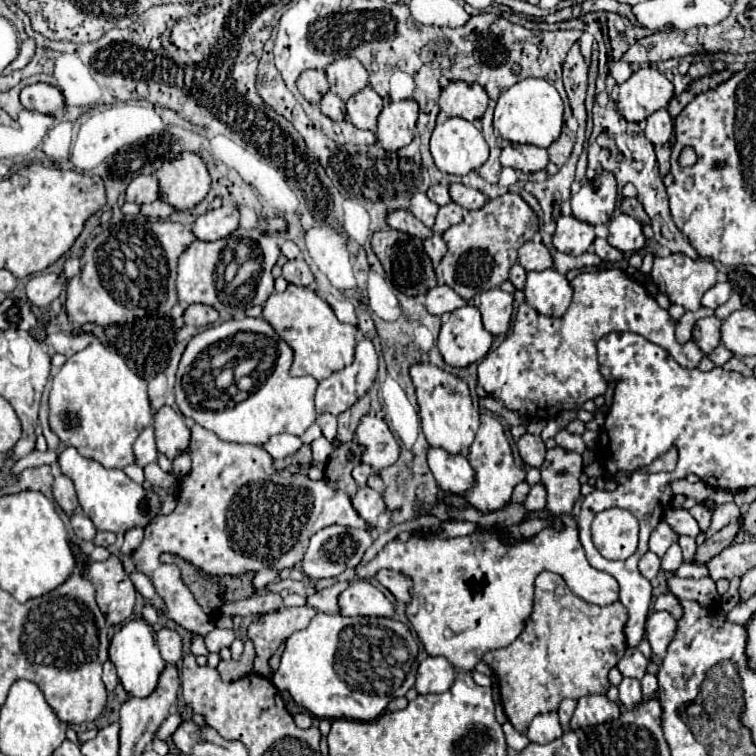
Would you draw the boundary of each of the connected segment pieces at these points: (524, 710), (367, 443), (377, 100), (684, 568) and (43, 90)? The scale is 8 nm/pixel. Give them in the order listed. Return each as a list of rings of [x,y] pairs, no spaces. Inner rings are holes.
[[[554,572],[538,574],[534,588],[532,614],[520,636],[510,646],[484,654],[484,662],[498,676],[504,712],[520,734],[526,734],[536,714],[556,712],[564,698],[606,694],[608,672],[626,652],[626,608],[620,602],[602,606],[596,616],[596,606],[578,598]]]
[[[362,416],[354,438],[364,448],[360,460],[372,466],[372,470],[382,470],[398,460],[400,446],[396,442],[396,436],[380,416]]]
[[[366,86],[362,92],[354,94],[348,102],[346,102],[346,118],[362,130],[376,130],[376,122],[378,116],[382,112],[382,98],[374,92],[372,86]]]
[[[682,563],[676,570],[675,574],[680,578],[693,579],[700,579],[709,576],[709,572],[705,565],[691,565],[689,563]]]
[[[50,84],[26,86],[20,94],[20,102],[26,110],[32,110],[32,112],[40,112],[48,116],[64,114],[64,96],[58,88]]]

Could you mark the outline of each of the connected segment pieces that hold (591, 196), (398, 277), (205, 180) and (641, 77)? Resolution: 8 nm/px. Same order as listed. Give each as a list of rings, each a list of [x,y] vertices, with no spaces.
[[[598,174],[584,184],[570,200],[572,212],[586,224],[604,224],[612,218],[616,208],[616,180],[610,174]]]
[[[386,228],[386,230],[374,232],[372,250],[378,256],[380,264],[386,270],[386,276],[392,280],[396,290],[404,292],[406,296],[420,296],[420,294],[426,294],[430,288],[436,286],[436,274],[432,268],[432,260],[426,256],[424,246],[418,238],[406,236],[404,232],[398,232],[392,228]]]
[[[182,152],[178,158],[166,162],[156,178],[160,182],[160,200],[176,210],[190,210],[198,206],[210,190],[210,174],[200,156]]]
[[[640,68],[618,86],[616,106],[628,122],[642,122],[660,108],[666,108],[674,96],[672,82],[656,68]]]

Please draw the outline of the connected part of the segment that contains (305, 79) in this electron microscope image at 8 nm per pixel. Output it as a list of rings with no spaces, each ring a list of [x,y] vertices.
[[[324,70],[302,72],[298,78],[298,90],[310,104],[318,104],[322,100],[322,96],[330,90],[330,84],[326,80]]]

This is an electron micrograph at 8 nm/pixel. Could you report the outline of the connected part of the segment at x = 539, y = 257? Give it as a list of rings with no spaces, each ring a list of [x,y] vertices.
[[[526,242],[518,252],[518,262],[526,272],[542,272],[552,268],[552,256],[542,242]]]

